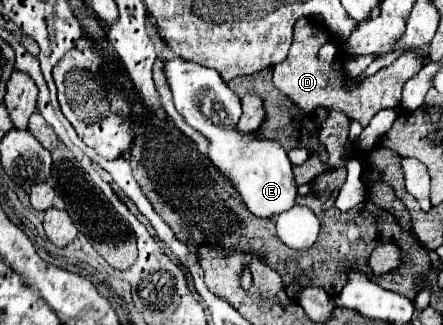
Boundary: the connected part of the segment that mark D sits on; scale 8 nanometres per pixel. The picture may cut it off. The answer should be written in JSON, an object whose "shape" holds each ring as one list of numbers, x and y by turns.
{"shape":[[299,18,293,28,293,44,291,44,289,56,281,64,273,66,275,88,283,96,291,98,293,104,307,114,311,114,317,106,327,106,331,110,341,110,347,114,347,118,357,120,361,126,367,126,379,110,399,106,403,84,409,78,413,78,423,66,421,62,417,62,415,54,411,50,407,50,391,64,391,68,381,68,377,74,359,82,359,88,345,90,343,84,345,84,347,74,341,70,341,58,333,66,321,66,317,62,319,46,329,40,331,40,331,34,327,32,327,28,323,24,315,24,311,18]]}

